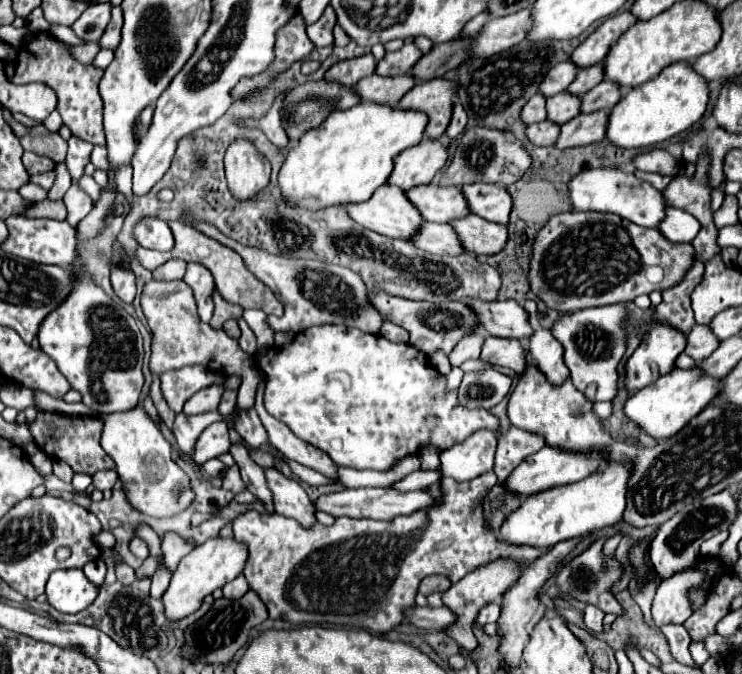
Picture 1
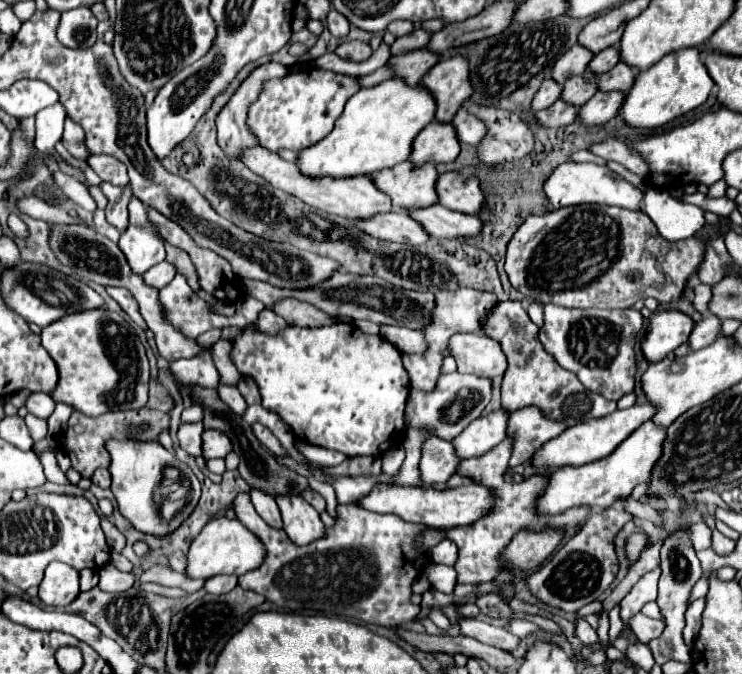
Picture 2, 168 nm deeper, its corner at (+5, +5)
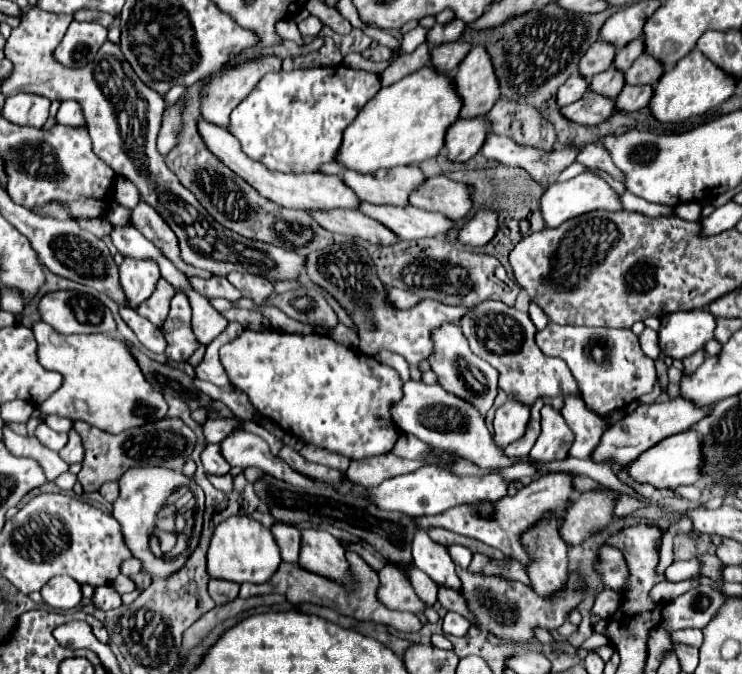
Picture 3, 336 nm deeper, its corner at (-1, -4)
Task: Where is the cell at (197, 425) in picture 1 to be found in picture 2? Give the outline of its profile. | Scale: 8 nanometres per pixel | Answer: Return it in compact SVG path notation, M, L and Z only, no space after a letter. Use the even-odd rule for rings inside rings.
M182 424L178 430L180 448L184 448L190 456L202 456L202 424Z

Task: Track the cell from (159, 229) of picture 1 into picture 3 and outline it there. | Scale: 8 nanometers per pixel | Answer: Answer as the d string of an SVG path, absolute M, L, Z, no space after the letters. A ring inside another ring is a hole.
M124 259L120 265L120 285L132 309L136 309L144 299L152 295L158 279L160 269L156 269L156 261Z

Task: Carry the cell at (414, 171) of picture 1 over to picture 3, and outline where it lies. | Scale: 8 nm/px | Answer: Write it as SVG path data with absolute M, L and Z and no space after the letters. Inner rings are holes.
M484 117L476 119L458 119L454 121L444 139L444 149L448 151L446 159L452 163L464 163L478 153L488 133L488 123Z

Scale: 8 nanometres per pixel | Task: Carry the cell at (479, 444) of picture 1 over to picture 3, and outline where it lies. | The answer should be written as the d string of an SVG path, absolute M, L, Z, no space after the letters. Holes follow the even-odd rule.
M508 399L502 407L496 409L494 417L494 445L504 449L512 441L524 435L526 423L530 419L530 409L514 399Z

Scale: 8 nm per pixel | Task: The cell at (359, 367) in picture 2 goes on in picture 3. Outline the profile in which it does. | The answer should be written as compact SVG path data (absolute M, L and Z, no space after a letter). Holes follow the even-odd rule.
M246 329L234 341L220 349L224 371L234 387L250 397L250 403L260 415L274 421L286 433L296 435L306 445L328 449L348 459L368 459L386 455L396 445L402 431L396 427L390 415L392 403L400 401L402 379L396 369L376 361L372 355L364 355L356 349L336 343L328 335L294 335L282 331L250 331Z

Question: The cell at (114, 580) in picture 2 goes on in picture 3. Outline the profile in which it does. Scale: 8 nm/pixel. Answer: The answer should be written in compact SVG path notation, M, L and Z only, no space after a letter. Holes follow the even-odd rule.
M102 585L102 587L96 587L96 591L94 591L94 603L96 603L96 607L108 611L108 609L120 607L122 597L112 585Z

